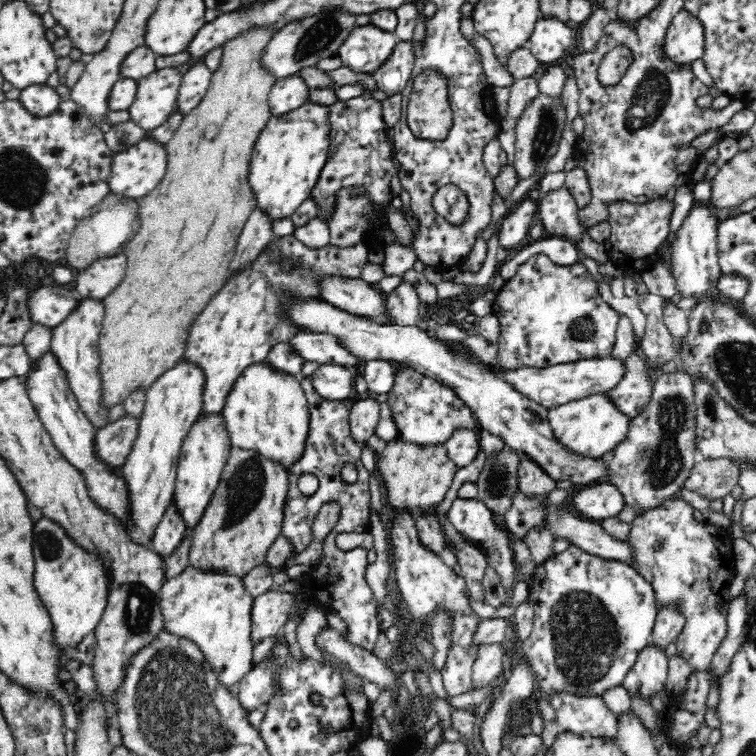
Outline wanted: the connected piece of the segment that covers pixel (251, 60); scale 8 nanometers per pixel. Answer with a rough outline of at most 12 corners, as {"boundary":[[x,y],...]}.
{"boundary":[[276,25],[221,44],[102,301],[104,403],[184,357],[258,206]]}

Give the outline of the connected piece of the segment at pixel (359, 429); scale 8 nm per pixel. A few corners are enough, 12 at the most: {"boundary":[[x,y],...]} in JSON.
{"boundary":[[374,395],[350,409],[355,440],[366,444],[375,434],[380,402]]}

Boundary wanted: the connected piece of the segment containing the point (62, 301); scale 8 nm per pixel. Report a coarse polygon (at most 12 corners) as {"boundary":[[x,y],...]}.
{"boundary":[[60,284],[30,291],[33,322],[52,328],[81,300]]}

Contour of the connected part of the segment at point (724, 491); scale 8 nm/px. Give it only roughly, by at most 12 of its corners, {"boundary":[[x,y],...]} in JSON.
{"boundary":[[699,459],[684,488],[707,500],[730,495],[741,466]]}

